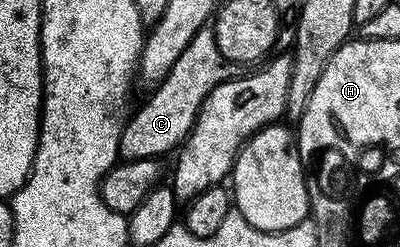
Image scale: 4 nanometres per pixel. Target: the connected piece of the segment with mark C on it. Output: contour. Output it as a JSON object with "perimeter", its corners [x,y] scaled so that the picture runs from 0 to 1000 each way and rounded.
{"perimeter":[[[515,93],[500,109],[410,324],[390,348],[390,372],[320,494],[310,494],[298,543],[298,644],[305,656],[398,644],[428,603],[440,607],[473,551],[498,445],[530,360],[598,312],[600,296],[595,259],[568,243],[548,211],[533,101]]]}

